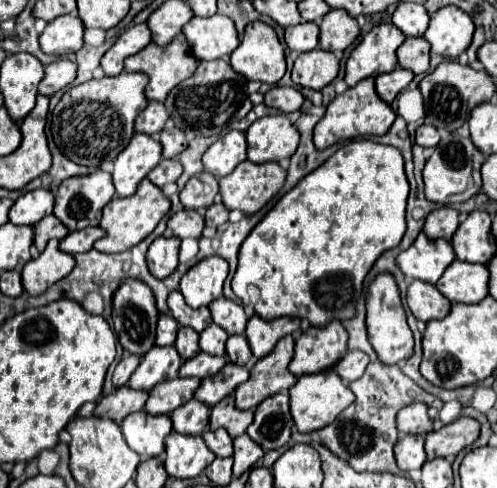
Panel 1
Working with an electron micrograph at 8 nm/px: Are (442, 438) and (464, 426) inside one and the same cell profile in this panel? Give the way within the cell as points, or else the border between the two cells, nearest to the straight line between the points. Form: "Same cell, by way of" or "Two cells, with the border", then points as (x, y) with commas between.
Same cell, by way of (451, 430)

